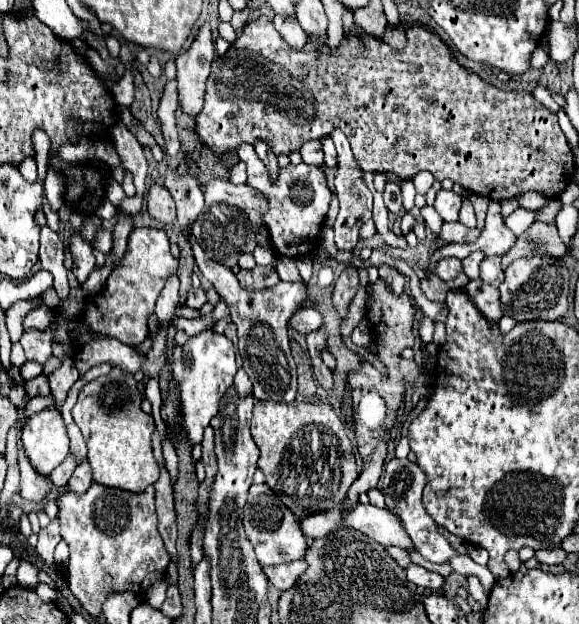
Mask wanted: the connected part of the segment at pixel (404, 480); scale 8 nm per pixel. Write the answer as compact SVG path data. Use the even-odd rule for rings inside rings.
M392 459L386 463L386 469L384 469L384 479L382 479L382 493L386 497L386 507L390 511L394 511L398 515L398 519L402 521L404 529L408 531L408 535L412 537L412 541L416 543L416 549L418 553L428 559L428 561L434 561L434 563L450 563L452 569L460 575L476 575L482 585L484 585L484 591L490 593L492 591L492 585L494 585L494 575L488 571L488 567L482 567L478 563L474 562L468 555L460 555L456 553L456 549L448 543L448 539L444 535L440 535L438 531L438 525L434 523L434 519L426 513L420 497L422 497L422 489L426 485L426 473L418 467L418 463L412 463L408 459Z

